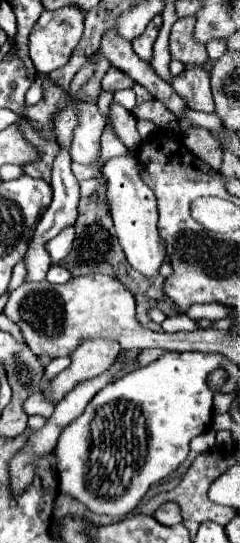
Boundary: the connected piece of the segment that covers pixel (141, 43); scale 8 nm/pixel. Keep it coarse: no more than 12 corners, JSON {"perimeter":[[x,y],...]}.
{"perimeter":[[154,16],[144,34],[132,40],[134,52],[152,60],[152,46],[162,26],[162,16]]}

